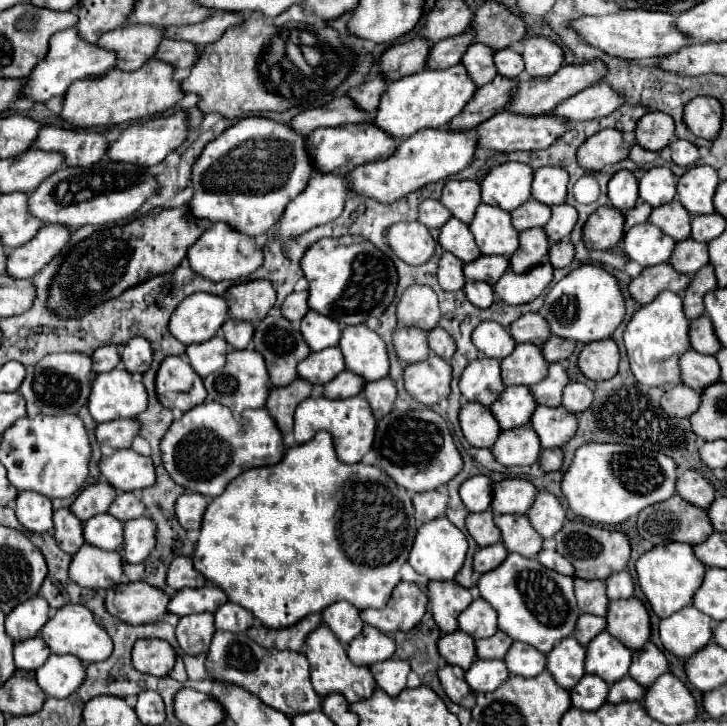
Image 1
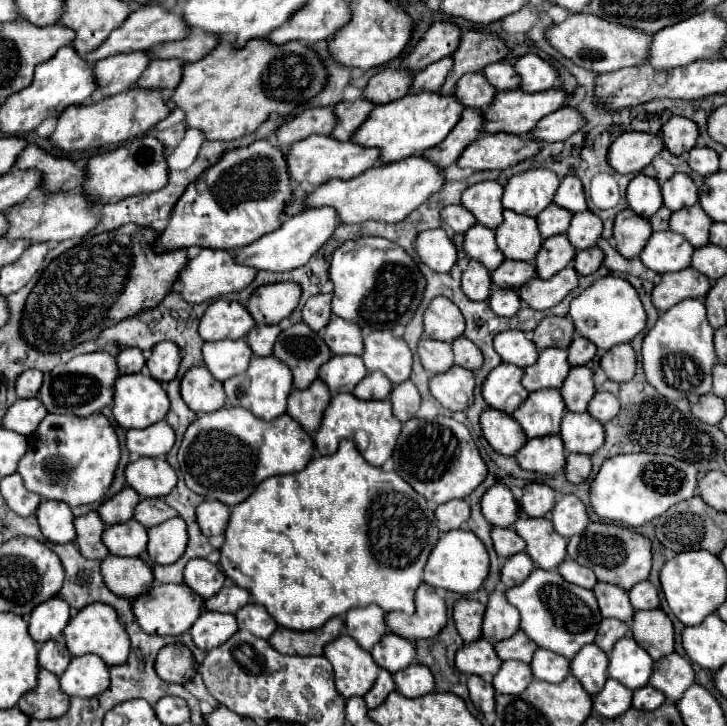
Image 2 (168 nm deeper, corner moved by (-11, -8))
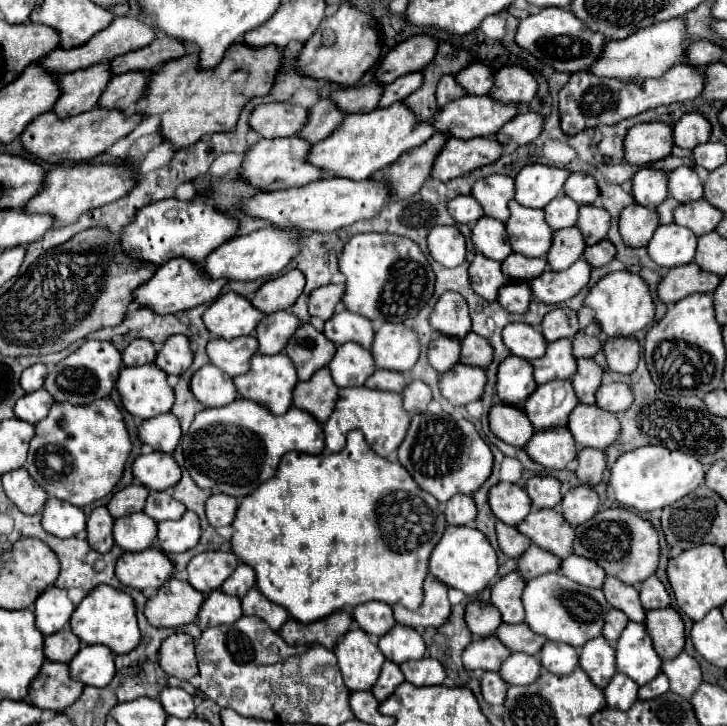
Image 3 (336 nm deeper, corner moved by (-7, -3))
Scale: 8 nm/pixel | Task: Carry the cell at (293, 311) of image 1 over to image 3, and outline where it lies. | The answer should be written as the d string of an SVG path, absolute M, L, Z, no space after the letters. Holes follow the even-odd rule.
M338 283L338 285L324 285L316 291L312 291L310 299L308 299L308 309L310 309L310 315L314 317L320 317L320 319L330 319L336 305L342 301L344 297L344 283Z

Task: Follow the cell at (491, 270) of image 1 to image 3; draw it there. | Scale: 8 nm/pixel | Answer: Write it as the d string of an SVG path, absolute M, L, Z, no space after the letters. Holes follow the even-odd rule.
M512 253L504 263L502 263L502 271L510 281L530 281L534 277L538 277L540 273L544 273L548 269L548 261L546 257L542 259L530 259L524 255L516 255Z

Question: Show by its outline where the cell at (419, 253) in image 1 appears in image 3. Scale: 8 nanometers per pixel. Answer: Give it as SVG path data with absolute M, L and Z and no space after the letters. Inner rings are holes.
M434 227L428 235L428 249L444 267L458 267L466 261L466 239L456 227Z

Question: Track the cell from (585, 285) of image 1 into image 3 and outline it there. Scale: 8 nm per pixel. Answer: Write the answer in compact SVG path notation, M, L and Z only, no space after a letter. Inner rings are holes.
M630 271L610 273L604 279L600 279L586 295L584 305L596 311L596 321L600 323L602 333L608 337L634 335L636 331L646 329L654 321L654 313L656 313L656 305L646 281Z

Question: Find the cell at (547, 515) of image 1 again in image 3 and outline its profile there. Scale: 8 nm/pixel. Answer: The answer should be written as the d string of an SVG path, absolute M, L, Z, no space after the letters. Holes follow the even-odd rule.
M580 485L570 489L562 503L560 503L562 515L570 525L582 525L584 521L592 519L598 511L598 495L592 487Z

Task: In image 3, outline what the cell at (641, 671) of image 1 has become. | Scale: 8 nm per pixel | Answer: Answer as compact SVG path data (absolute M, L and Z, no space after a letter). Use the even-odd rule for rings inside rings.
M680 653L676 659L664 661L662 673L666 673L670 679L670 691L682 695L684 699L690 699L702 683L700 663L688 653Z

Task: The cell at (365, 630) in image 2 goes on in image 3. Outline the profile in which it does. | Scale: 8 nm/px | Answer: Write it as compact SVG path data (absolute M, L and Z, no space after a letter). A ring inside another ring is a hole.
M382 601L362 603L362 605L354 607L352 615L354 615L354 621L372 637L382 637L396 625L392 607Z

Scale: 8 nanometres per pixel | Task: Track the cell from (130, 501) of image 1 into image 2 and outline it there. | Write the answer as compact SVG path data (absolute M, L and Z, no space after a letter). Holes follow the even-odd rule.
M144 498L136 506L136 514L132 516L136 522L140 522L144 528L156 526L168 518L176 516L176 510L172 510L164 498Z

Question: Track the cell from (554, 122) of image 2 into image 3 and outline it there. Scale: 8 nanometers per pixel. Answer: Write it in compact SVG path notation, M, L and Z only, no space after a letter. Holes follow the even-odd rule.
M524 111L524 113L518 113L516 117L512 117L494 137L502 145L508 145L508 143L526 145L540 135L542 127L544 127L542 115L532 113L532 111Z

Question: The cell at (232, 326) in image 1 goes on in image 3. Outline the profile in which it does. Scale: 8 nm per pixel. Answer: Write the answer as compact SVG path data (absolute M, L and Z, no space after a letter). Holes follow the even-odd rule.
M276 311L266 315L256 329L256 337L260 341L260 353L276 355L284 351L284 345L288 345L288 337L292 337L292 333L296 333L298 327L300 319L294 313Z

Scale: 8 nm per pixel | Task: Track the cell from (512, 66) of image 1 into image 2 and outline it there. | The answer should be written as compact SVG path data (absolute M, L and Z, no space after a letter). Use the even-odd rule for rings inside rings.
M496 62L492 66L484 68L484 74L496 90L514 90L520 88L520 76L516 74L516 68L510 62Z

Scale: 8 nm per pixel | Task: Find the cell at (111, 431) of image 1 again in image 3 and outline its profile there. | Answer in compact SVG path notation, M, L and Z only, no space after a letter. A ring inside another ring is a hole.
M164 413L152 419L146 419L138 425L138 437L142 443L150 445L154 451L164 451L164 453L174 453L182 429L180 421L172 413Z

